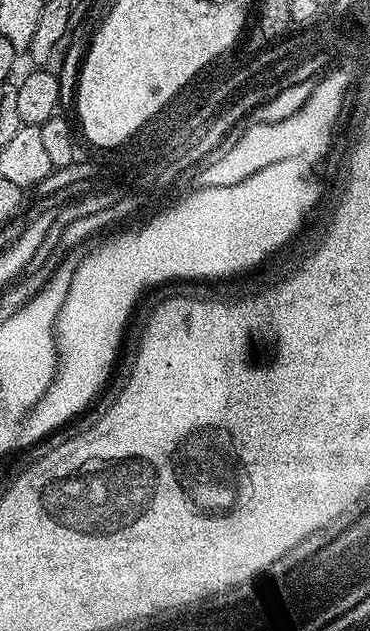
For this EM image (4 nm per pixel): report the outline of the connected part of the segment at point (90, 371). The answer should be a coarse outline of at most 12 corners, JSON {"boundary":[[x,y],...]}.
{"boundary":[[267,165],[203,187],[78,262],[59,370],[17,429],[45,439],[113,371],[129,314],[168,279],[257,267],[309,207]]}

